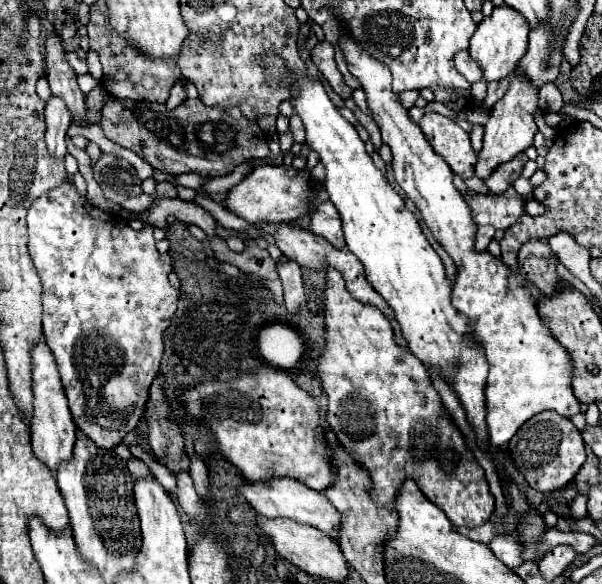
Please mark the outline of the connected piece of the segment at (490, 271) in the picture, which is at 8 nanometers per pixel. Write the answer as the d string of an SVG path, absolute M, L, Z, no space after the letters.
M348 36L340 42L348 70L360 80L368 106L380 126L382 140L394 154L394 178L406 196L418 206L424 222L432 230L434 238L452 256L458 278L452 288L452 306L468 318L472 338L482 346L490 364L486 384L486 424L492 446L504 446L516 430L534 414L544 410L556 410L560 416L574 416L580 412L580 402L572 392L570 358L564 346L560 346L548 328L542 324L536 310L536 296L540 290L528 290L522 280L510 272L498 258L488 252L474 250L476 226L470 216L470 208L452 184L452 170L426 142L418 124L408 118L408 112L400 106L398 96L390 90L390 70L368 56Z

